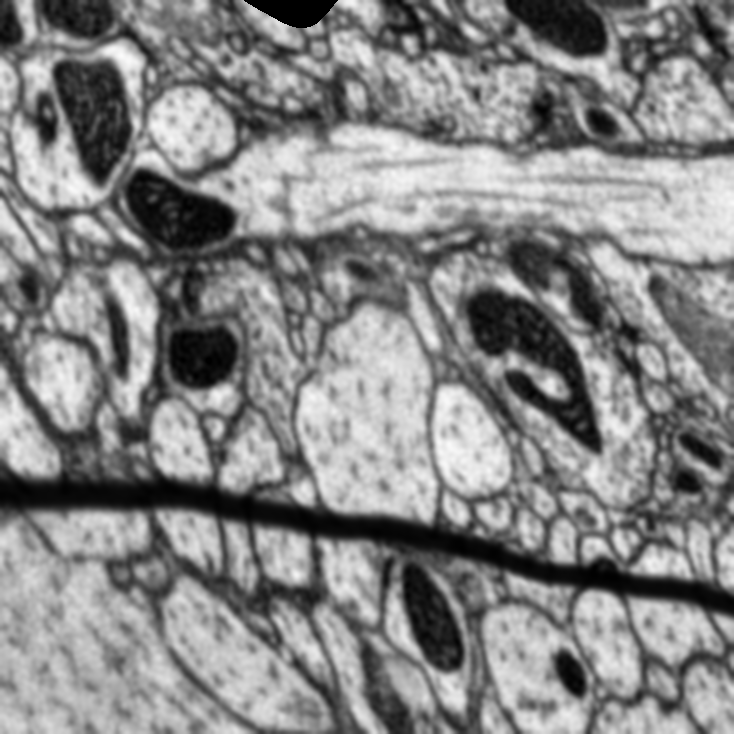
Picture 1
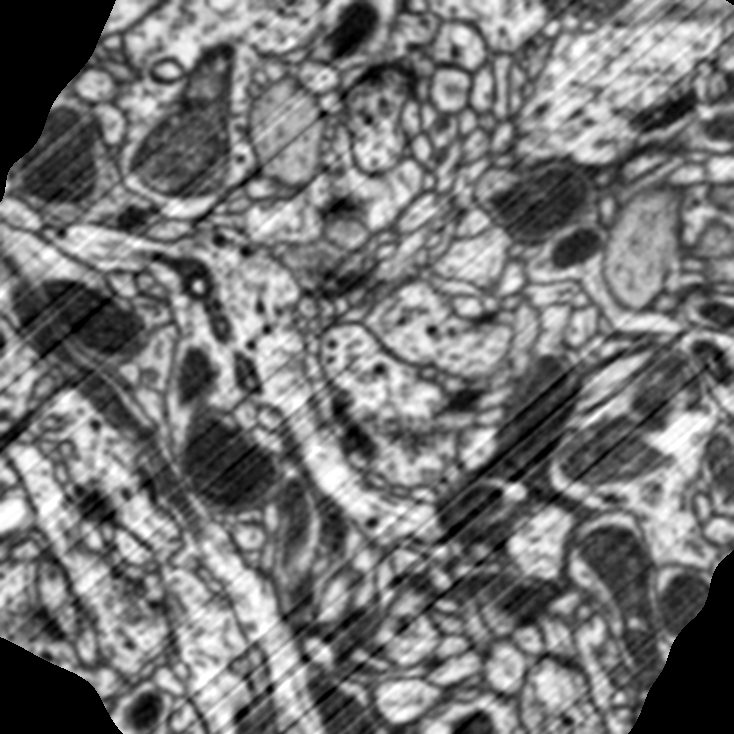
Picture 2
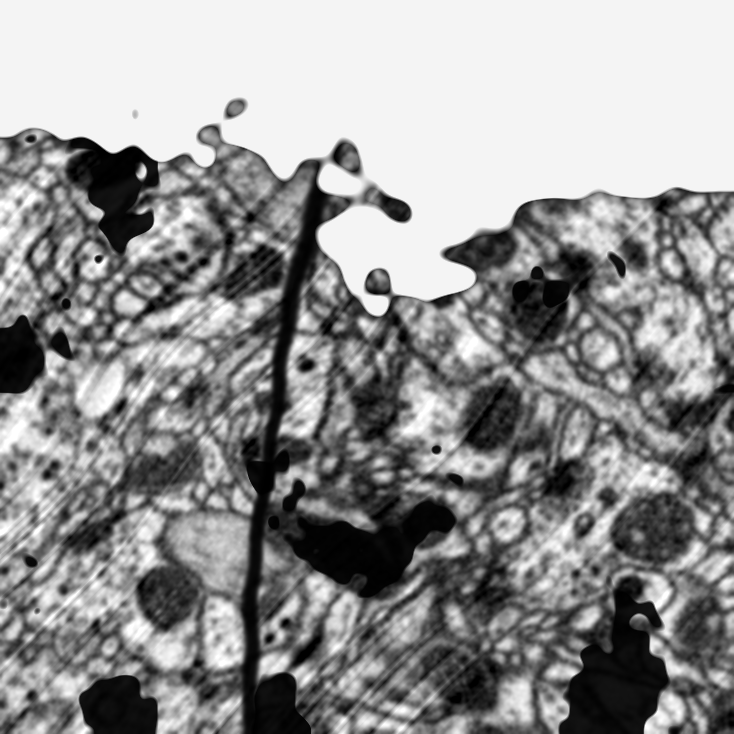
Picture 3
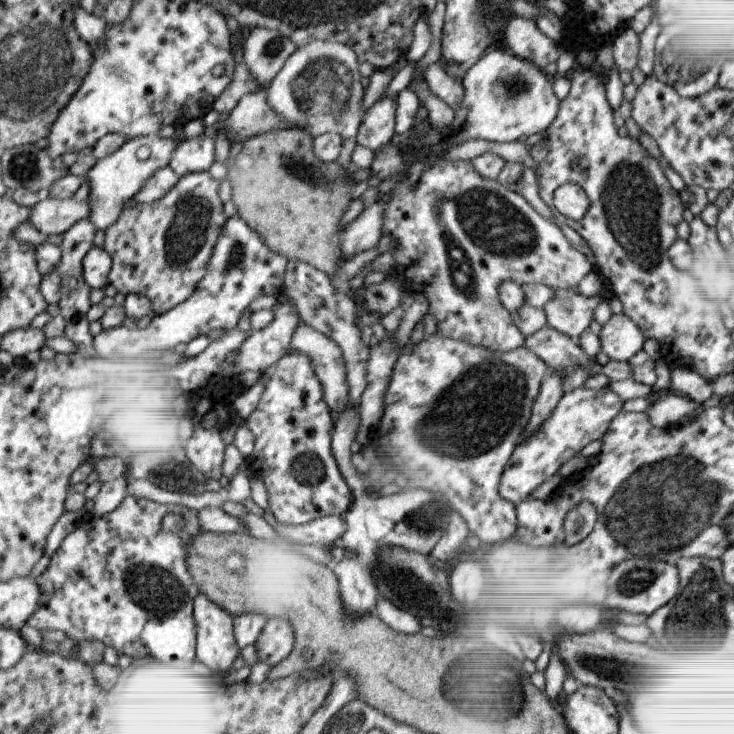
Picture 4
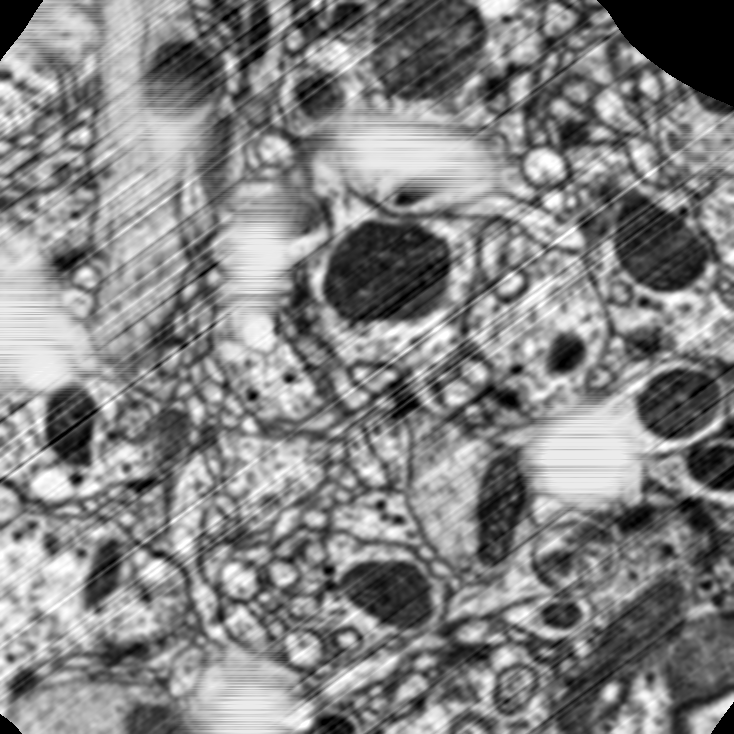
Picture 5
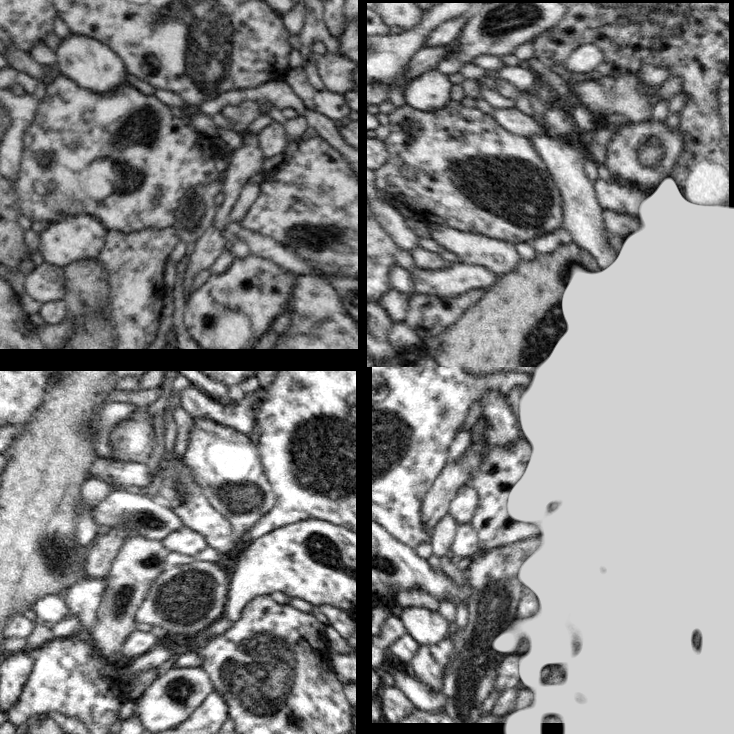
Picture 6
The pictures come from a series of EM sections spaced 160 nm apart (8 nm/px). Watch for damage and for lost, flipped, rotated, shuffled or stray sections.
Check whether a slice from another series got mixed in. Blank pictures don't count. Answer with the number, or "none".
1

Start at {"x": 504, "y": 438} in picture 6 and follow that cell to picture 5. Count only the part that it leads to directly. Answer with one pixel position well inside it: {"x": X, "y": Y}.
{"x": 457, "y": 392}

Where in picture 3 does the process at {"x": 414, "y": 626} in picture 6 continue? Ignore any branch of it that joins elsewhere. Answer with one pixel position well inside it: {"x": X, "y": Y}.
{"x": 598, "y": 351}

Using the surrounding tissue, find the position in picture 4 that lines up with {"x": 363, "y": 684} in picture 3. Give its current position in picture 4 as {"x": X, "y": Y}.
{"x": 385, "y": 700}

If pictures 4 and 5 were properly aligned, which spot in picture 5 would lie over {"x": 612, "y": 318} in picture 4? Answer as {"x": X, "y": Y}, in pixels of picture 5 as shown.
{"x": 549, "y": 194}

